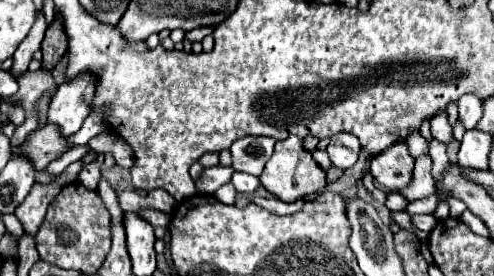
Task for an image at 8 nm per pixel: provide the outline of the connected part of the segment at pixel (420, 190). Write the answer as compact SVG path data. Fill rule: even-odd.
M423 156L415 160L415 178L411 178L411 186L407 190L397 190L403 198L417 200L435 194L435 180L431 176L431 158Z

